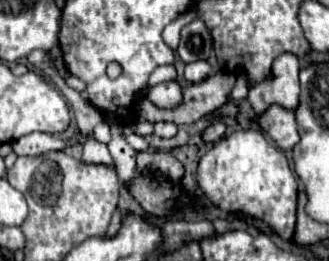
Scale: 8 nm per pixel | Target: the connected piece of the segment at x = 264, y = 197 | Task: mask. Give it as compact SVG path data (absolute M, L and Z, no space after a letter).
M236 131L220 139L198 165L198 185L204 195L222 211L242 211L266 221L280 239L288 241L296 225L298 183L286 155L262 131Z

